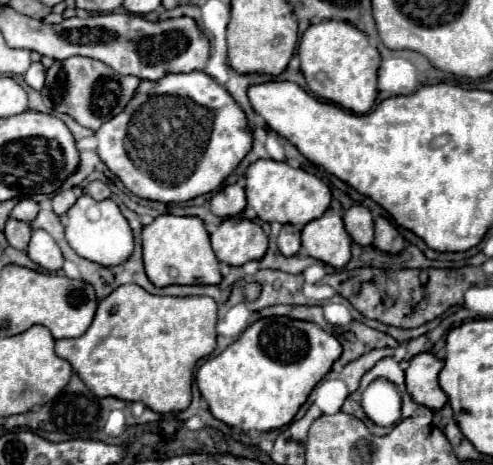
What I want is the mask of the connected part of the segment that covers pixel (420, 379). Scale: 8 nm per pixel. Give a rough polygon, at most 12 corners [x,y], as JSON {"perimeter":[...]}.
{"perimeter":[[432,353],[410,359],[406,391],[436,411],[448,397],[438,387],[444,367]]}

